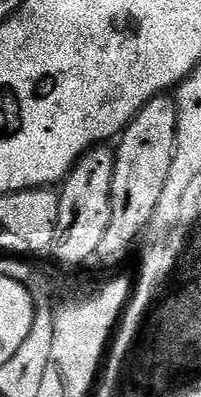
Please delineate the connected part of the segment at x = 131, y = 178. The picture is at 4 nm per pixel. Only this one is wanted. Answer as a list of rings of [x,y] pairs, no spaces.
[[[157,96],[138,111],[134,120],[124,129],[115,147],[116,163],[110,196],[110,224],[96,249],[95,261],[104,266],[116,266],[128,254],[136,237],[149,225],[153,225],[156,210],[162,200],[162,188],[166,188],[166,176],[170,176],[170,164],[174,160],[178,112],[175,101],[168,96]]]

